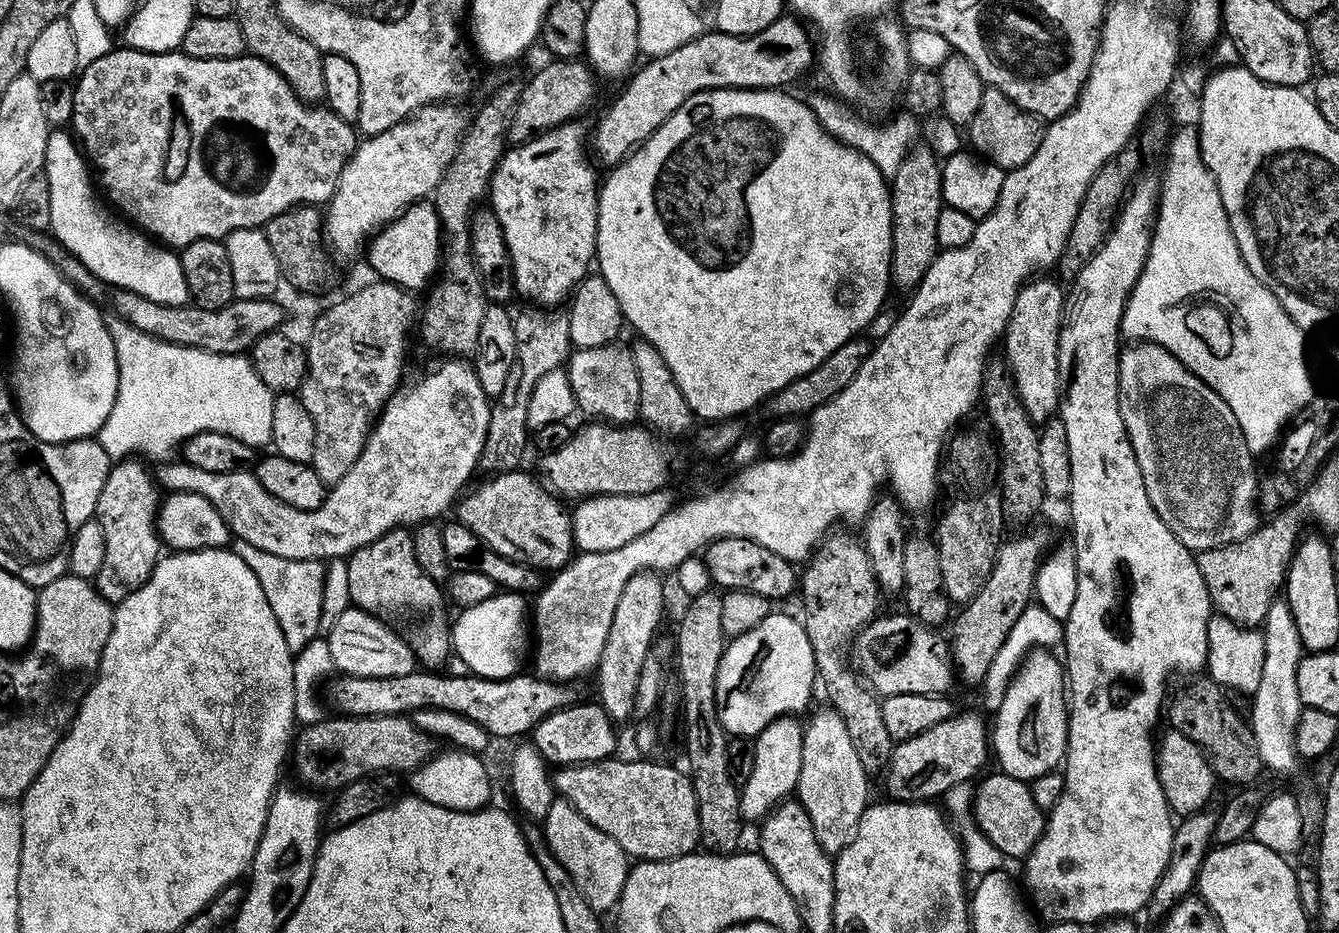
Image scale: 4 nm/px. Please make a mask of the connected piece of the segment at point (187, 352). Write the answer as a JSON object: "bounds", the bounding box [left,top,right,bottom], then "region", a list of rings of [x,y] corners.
{"bounds":[98,320,274,462],"region":[[[112,320],[107,321],[110,330],[110,338],[114,342],[114,350],[116,351],[116,361],[118,362],[118,390],[116,391],[116,401],[110,410],[110,414],[106,418],[103,428],[98,433],[98,439],[102,450],[106,450],[109,461],[119,462],[127,460],[139,448],[148,448],[152,444],[152,440],[179,440],[185,442],[194,435],[198,435],[204,431],[216,431],[222,434],[232,435],[234,438],[247,442],[257,442],[256,440],[267,441],[272,430],[272,419],[274,418],[274,406],[272,405],[274,393],[268,389],[266,382],[262,382],[262,378],[258,378],[258,374],[254,370],[251,359],[247,355],[239,356],[223,356],[222,354],[214,354],[206,350],[198,350],[197,348],[187,348],[181,344],[171,344],[165,340],[159,340],[156,336],[151,336],[144,332],[143,327],[131,324],[128,320]]]}

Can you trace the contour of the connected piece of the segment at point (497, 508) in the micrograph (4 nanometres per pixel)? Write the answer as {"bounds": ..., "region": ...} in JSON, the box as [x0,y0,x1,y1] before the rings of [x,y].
{"bounds":[455,470,574,570],"region":[[[524,470],[489,475],[485,479],[488,480],[485,484],[478,485],[472,493],[469,491],[455,505],[455,519],[465,524],[483,544],[502,554],[502,558],[510,558],[514,562],[527,564],[529,568],[537,570],[545,570],[544,568],[559,570],[574,556],[572,518],[569,509],[564,509],[565,505],[543,483],[536,484],[537,477],[533,476],[527,476]]]}

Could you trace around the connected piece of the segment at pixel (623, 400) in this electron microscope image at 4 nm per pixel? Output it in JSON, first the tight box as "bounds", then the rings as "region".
{"bounds":[566,342,639,426],"region":[[[613,342],[577,348],[566,361],[566,371],[577,409],[588,415],[585,417],[617,426],[631,425],[639,417],[638,370],[634,367],[631,347],[624,345],[623,348],[620,342]]]}

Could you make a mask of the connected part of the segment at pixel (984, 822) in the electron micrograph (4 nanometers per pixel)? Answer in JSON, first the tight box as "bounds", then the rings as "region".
{"bounds":[972,770,1045,861],"region":[[[993,770],[972,793],[972,816],[975,824],[1009,861],[1023,861],[1034,850],[1038,838],[1044,834],[1045,809],[1034,802],[1031,787],[1025,781]]]}

